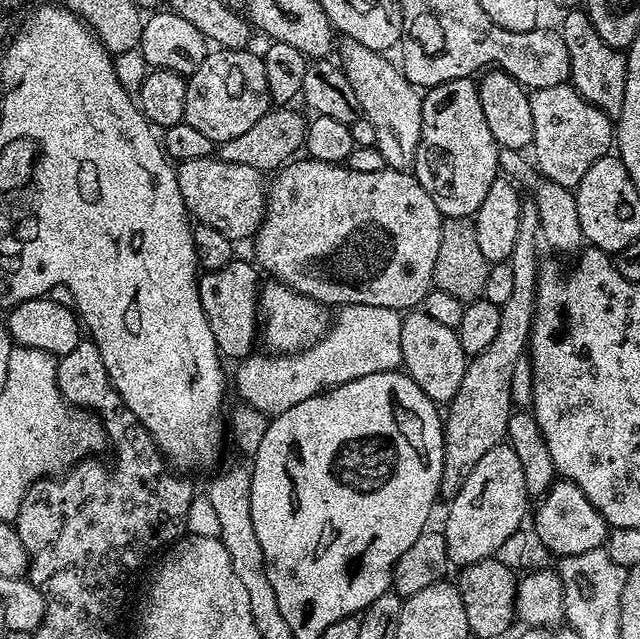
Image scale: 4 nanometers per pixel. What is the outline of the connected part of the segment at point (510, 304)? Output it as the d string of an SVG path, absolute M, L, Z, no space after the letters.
M532 202L520 205L520 225L518 226L518 242L514 242L514 250L506 263L514 270L514 287L510 299L500 305L500 321L498 334L482 350L482 354L471 357L466 374L462 374L462 386L458 386L458 394L446 405L444 425L444 461L442 462L442 482L440 495L451 502L462 490L462 482L470 478L470 470L478 466L478 458L494 446L505 443L508 435L508 423L514 411L511 400L511 379L514 364L518 358L526 355L528 335L532 332L532 319L536 316L536 279L540 273L542 257L536 253L537 242L541 239L538 210Z

